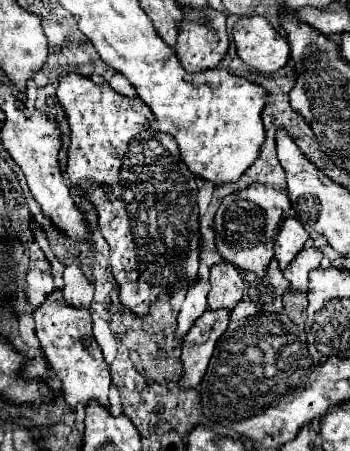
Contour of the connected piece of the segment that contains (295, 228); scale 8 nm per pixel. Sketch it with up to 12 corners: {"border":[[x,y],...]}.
{"border":[[297,219],[281,223],[275,259],[281,271],[305,247],[309,235]]}

